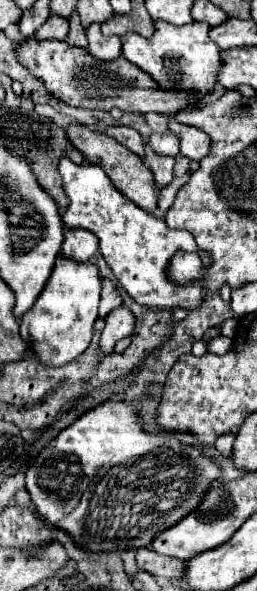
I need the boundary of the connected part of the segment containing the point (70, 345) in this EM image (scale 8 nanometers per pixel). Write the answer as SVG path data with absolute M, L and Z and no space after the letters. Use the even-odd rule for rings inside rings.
M56 259L54 271L38 295L36 303L20 319L20 335L26 339L40 363L58 367L74 361L84 353L92 341L94 321L98 317L102 279L98 267L90 261L70 263L70 259Z

